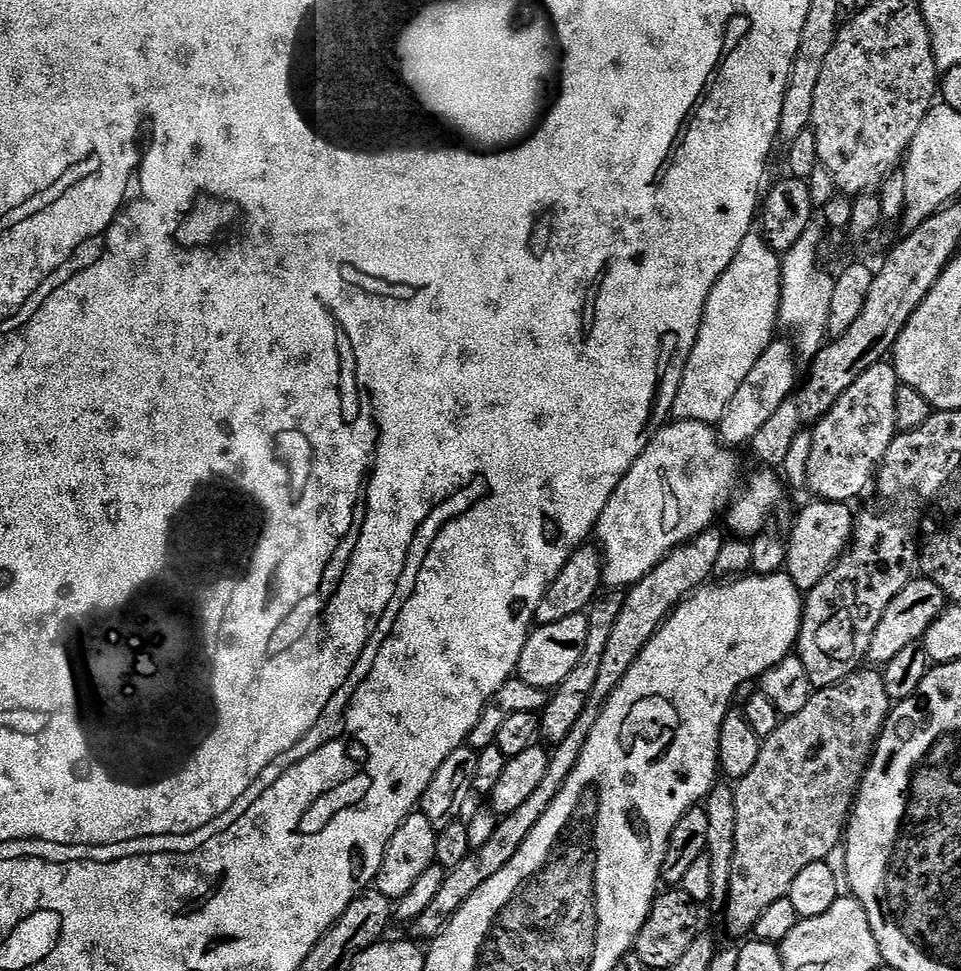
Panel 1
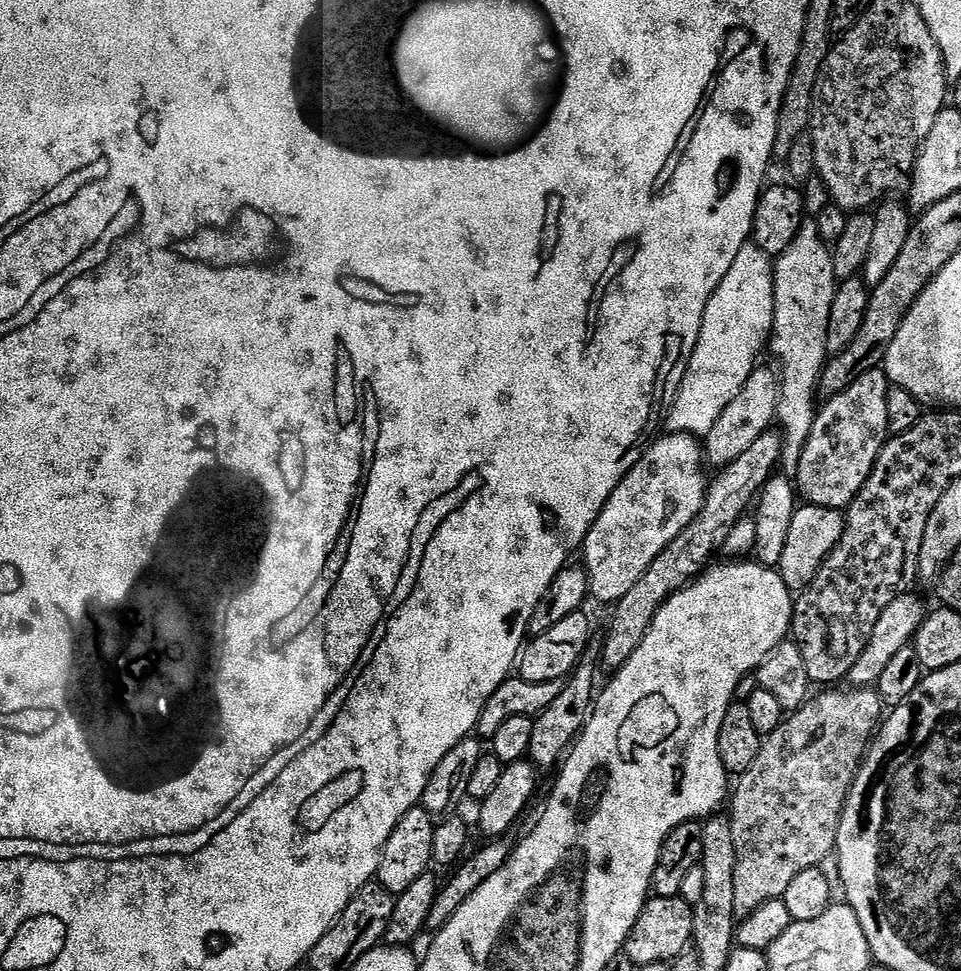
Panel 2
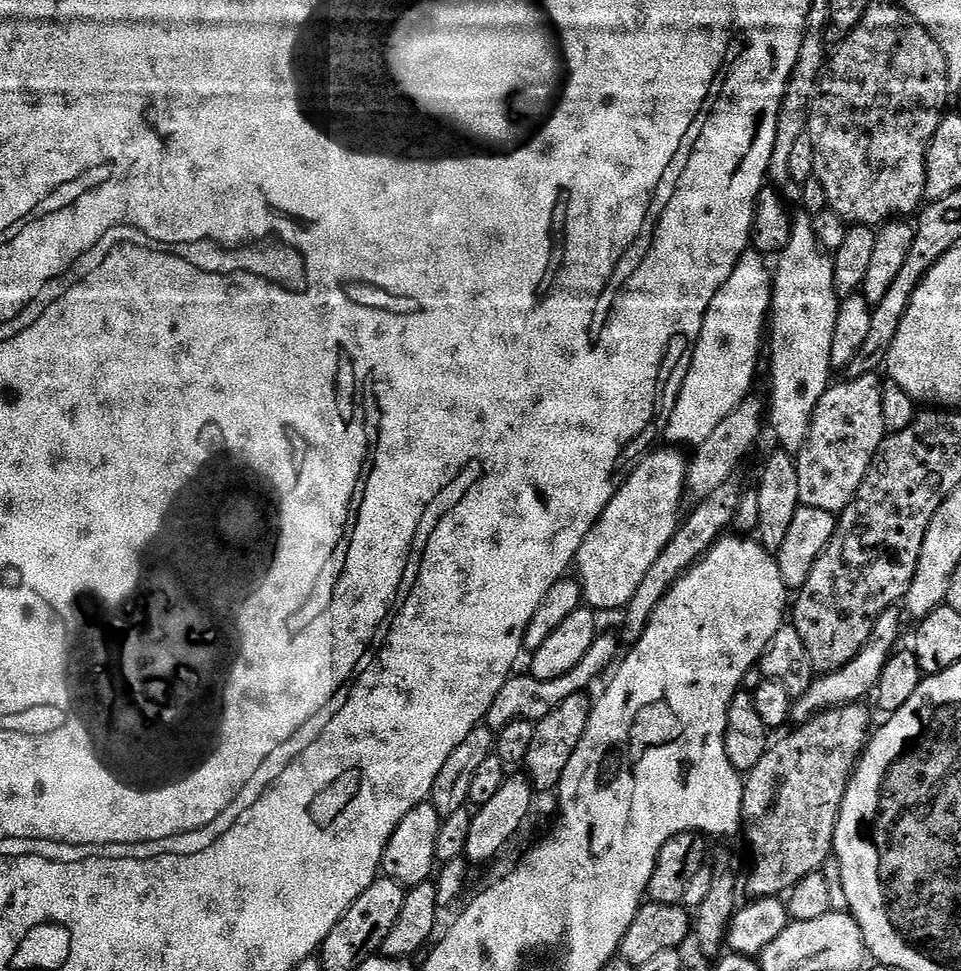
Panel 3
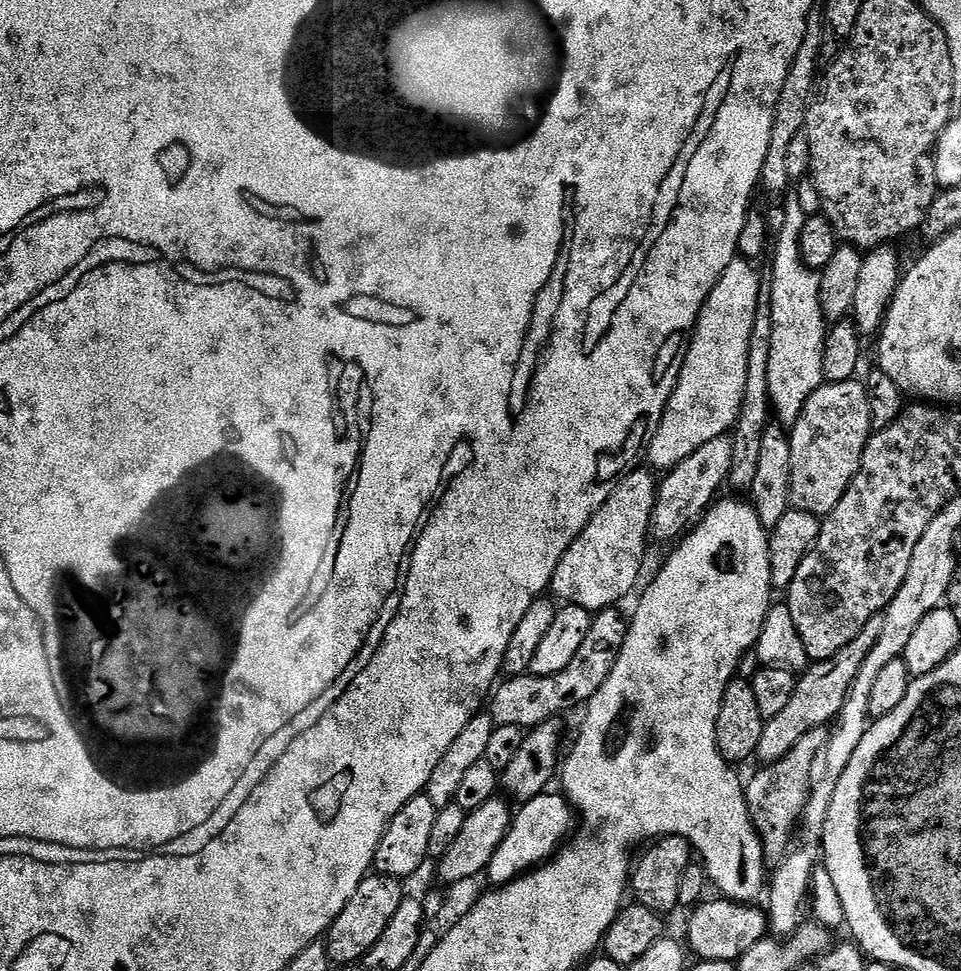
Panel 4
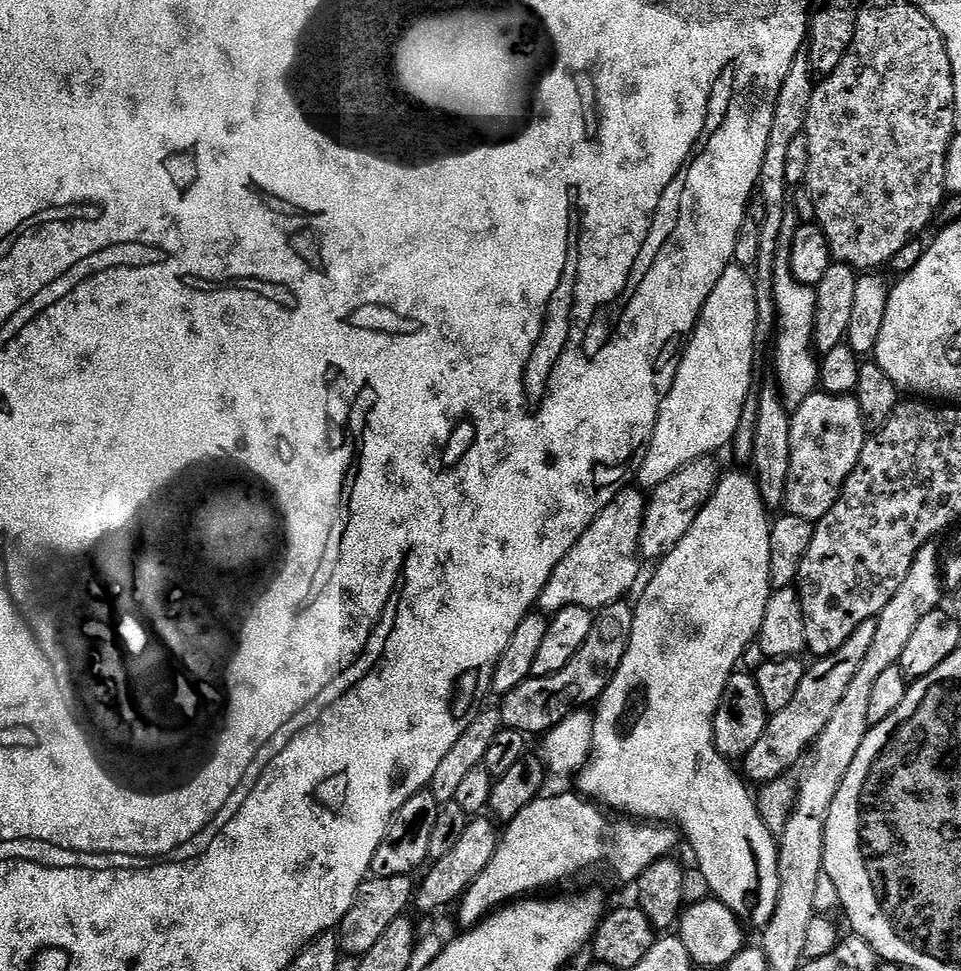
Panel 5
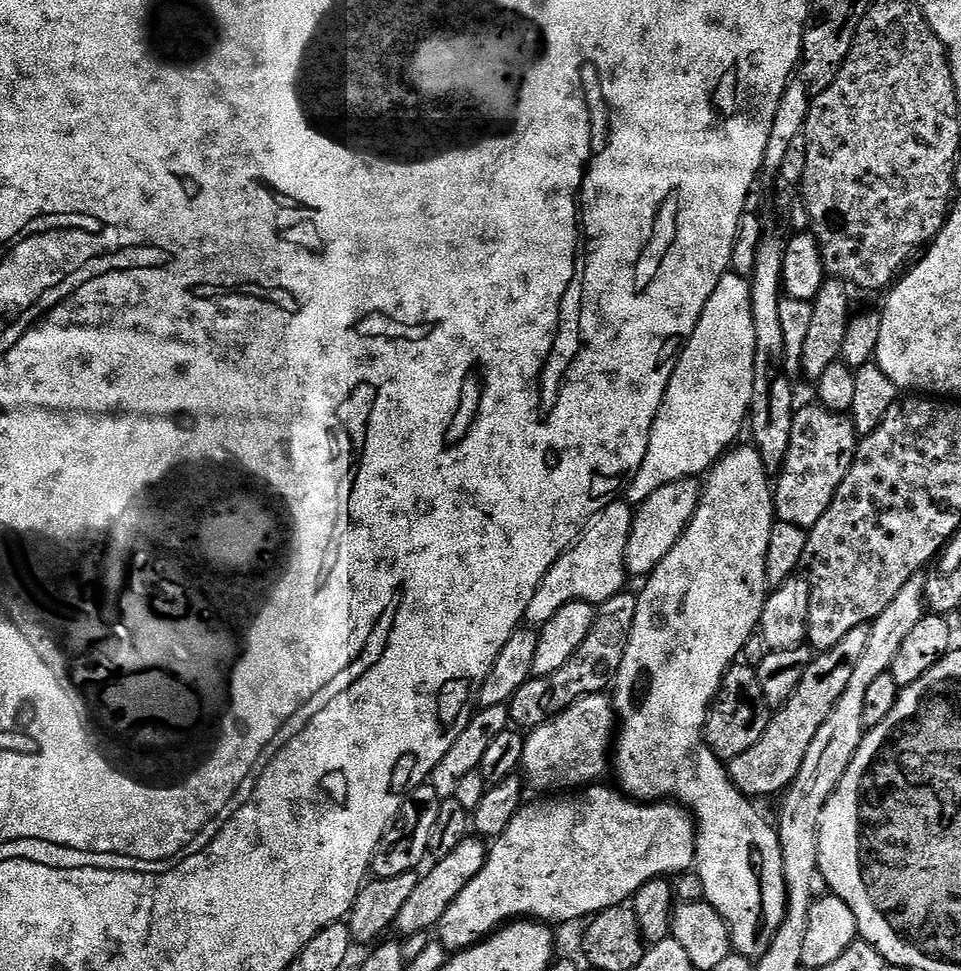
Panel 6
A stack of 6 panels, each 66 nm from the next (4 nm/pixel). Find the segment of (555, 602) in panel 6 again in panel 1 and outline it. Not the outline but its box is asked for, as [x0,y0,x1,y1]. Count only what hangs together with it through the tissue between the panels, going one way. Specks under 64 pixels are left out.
[594,419,740,590]

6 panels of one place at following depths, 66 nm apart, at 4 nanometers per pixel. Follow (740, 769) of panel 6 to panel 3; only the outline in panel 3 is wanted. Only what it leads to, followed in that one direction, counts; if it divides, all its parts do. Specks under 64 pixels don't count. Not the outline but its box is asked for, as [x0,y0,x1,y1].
[791,618,896,722]

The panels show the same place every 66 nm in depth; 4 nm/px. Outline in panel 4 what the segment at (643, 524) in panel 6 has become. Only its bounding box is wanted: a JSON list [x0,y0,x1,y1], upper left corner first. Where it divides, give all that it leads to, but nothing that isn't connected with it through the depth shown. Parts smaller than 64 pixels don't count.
[650,434,731,541]

